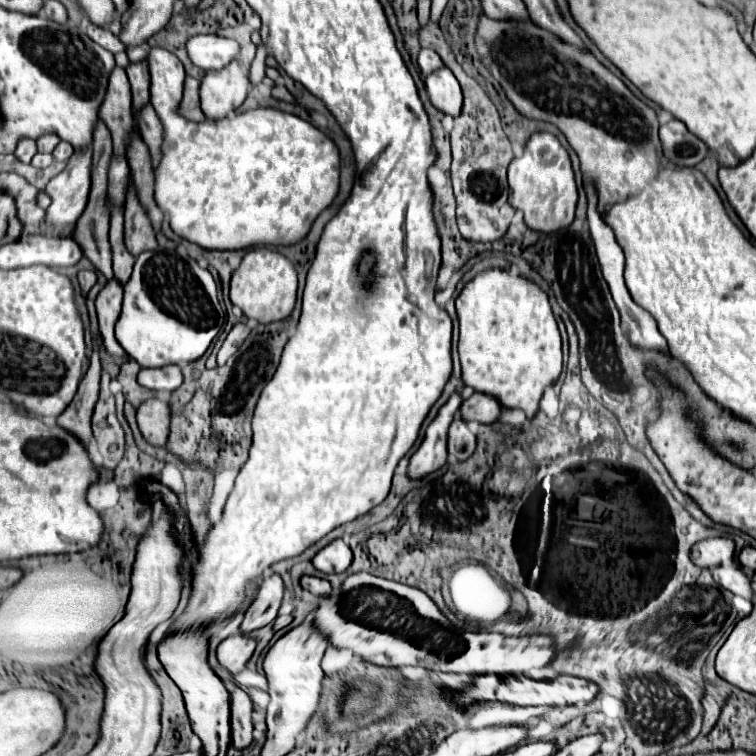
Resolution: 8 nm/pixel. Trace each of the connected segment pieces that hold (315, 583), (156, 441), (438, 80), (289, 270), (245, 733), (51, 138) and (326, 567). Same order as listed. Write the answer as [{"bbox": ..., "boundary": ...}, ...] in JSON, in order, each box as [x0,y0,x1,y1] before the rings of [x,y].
[{"bbox":[300,576,332,598],"boundary":[[[304,576],[304,578],[300,580],[300,584],[302,584],[304,590],[312,592],[312,594],[318,596],[318,598],[326,598],[326,596],[330,596],[330,592],[332,592],[332,586],[330,586],[326,580],[314,578],[314,576]]]},{"bbox":[138,398,170,446],"boundary":[[[166,398],[146,400],[138,406],[138,426],[152,446],[164,446],[170,428],[170,402]]]},{"bbox":[426,66,462,116],"boundary":[[[446,66],[438,68],[438,72],[432,72],[426,78],[426,90],[428,90],[430,102],[438,110],[442,110],[444,114],[450,114],[450,116],[460,114],[460,108],[462,108],[460,84]]]},{"bbox":[230,246,298,324],"boundary":[[[260,246],[248,250],[238,270],[232,274],[230,300],[234,306],[240,306],[244,316],[256,318],[262,324],[270,324],[290,316],[296,302],[296,288],[298,288],[298,276],[294,264],[280,252]]]},{"bbox":[226,682,252,750],"boundary":[[[226,682],[230,692],[230,726],[232,726],[232,746],[242,750],[252,742],[252,700],[234,682]]]},{"bbox":[36,134,60,152],"boundary":[[[44,134],[36,140],[38,144],[38,152],[52,152],[56,148],[56,144],[60,142],[60,138],[56,134]]]},{"bbox":[312,540,352,574],"boundary":[[[334,540],[312,558],[312,564],[324,574],[340,574],[352,564],[352,550],[342,540]]]}]

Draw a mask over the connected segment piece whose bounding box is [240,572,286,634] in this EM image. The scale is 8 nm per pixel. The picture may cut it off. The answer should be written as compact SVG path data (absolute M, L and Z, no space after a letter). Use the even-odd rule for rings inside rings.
M268 574L258 590L256 600L252 602L252 606L248 608L248 612L244 614L244 620L240 624L240 630L244 634L258 630L270 622L274 622L274 618L278 616L282 598L284 598L284 582L280 578L280 574Z

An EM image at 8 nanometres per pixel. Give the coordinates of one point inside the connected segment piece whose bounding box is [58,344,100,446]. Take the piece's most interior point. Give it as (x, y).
(76, 418)

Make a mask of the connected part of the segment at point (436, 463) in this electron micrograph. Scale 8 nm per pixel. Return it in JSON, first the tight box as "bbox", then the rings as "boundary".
{"bbox":[408,384,464,478],"boundary":[[[460,384],[452,392],[448,402],[438,410],[436,418],[430,422],[420,448],[410,458],[410,466],[408,466],[408,476],[410,478],[422,478],[422,476],[426,476],[426,474],[430,474],[430,472],[434,472],[434,470],[438,470],[440,466],[446,464],[446,458],[448,458],[448,448],[446,448],[448,428],[450,428],[450,422],[454,420],[454,414],[462,406],[462,396],[460,396],[462,386],[464,384]]]}

